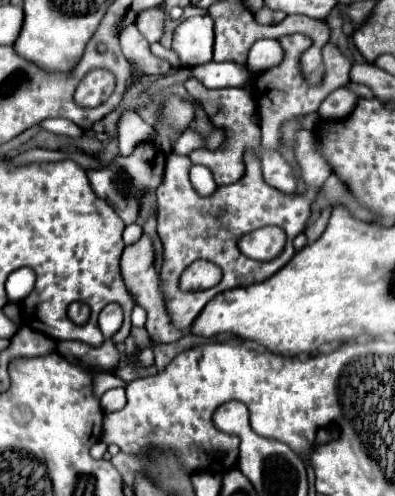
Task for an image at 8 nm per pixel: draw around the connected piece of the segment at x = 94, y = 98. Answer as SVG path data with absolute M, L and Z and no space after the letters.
M96 68L82 78L74 98L78 104L86 108L94 108L110 98L110 94L114 92L114 86L116 86L116 76L104 68Z

